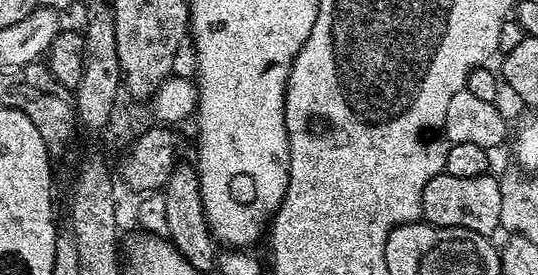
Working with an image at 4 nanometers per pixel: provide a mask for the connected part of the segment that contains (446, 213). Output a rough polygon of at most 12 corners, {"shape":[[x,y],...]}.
{"shape":[[440,174],[424,185],[422,219],[493,236],[493,174]]}

